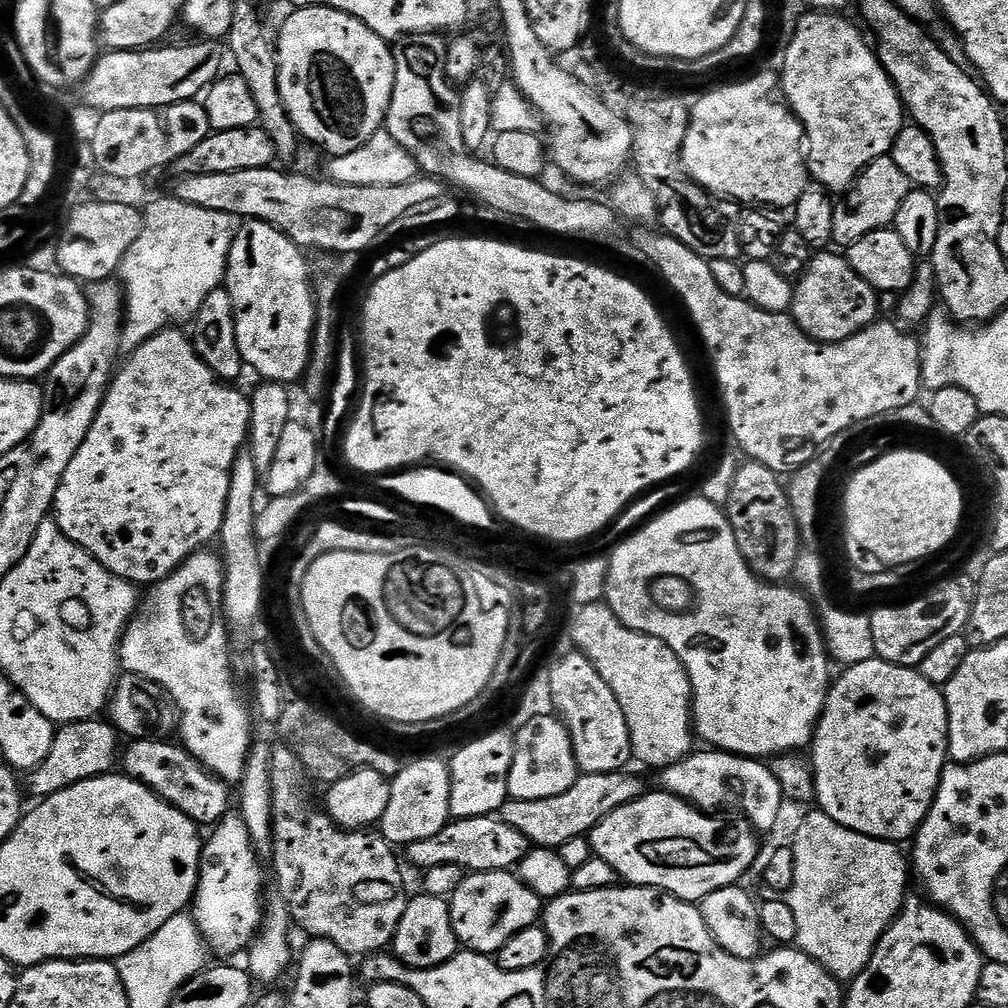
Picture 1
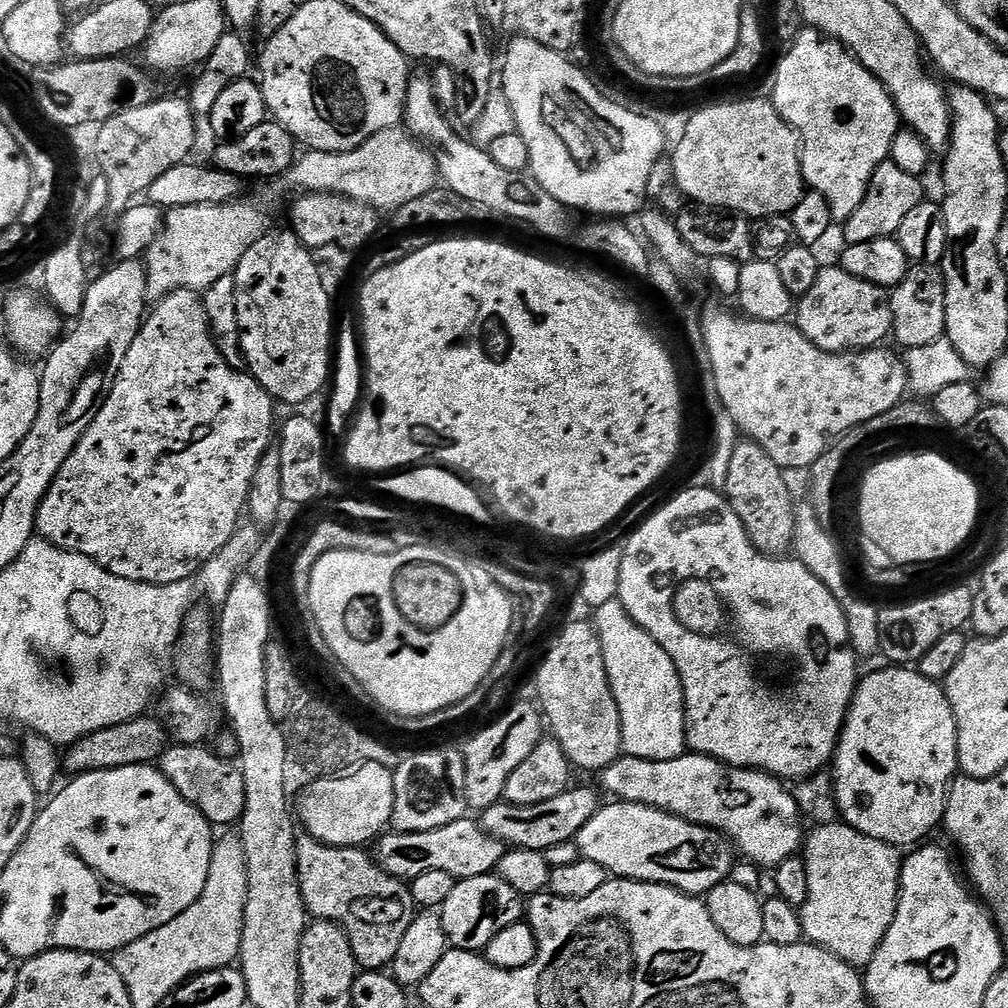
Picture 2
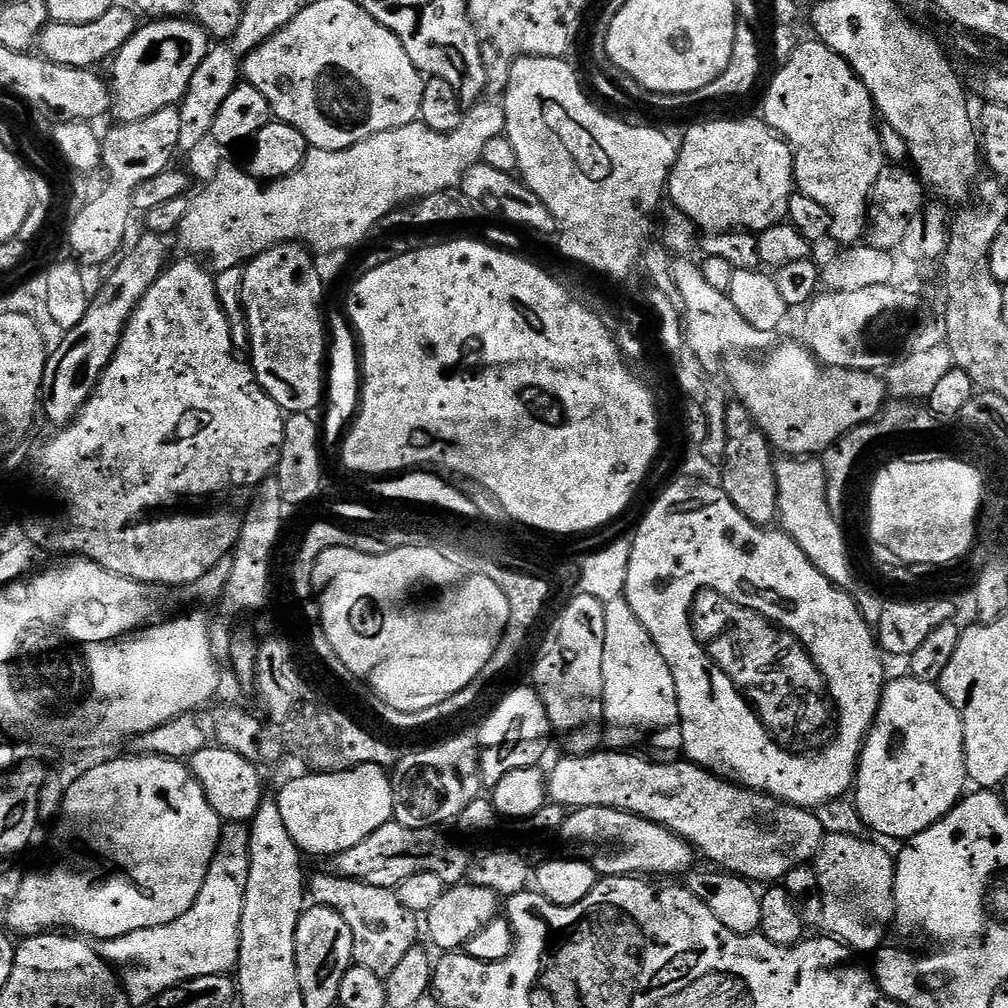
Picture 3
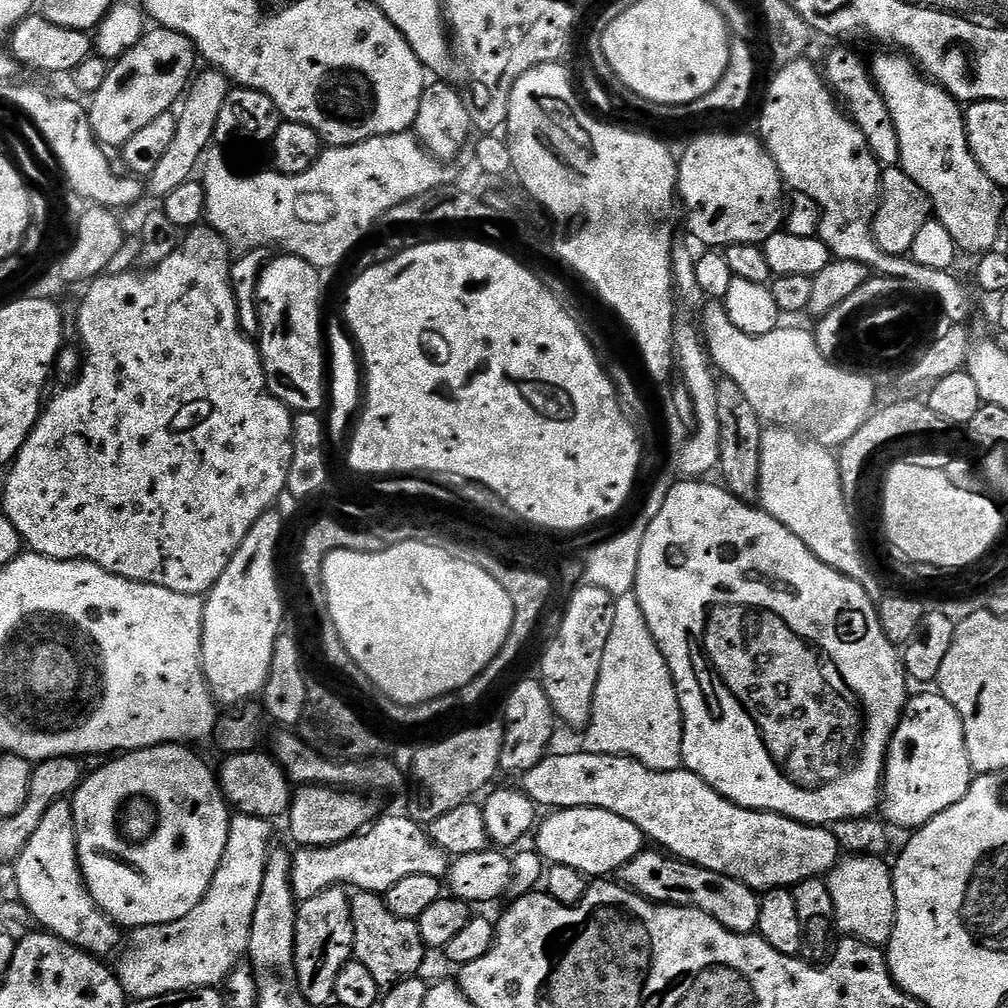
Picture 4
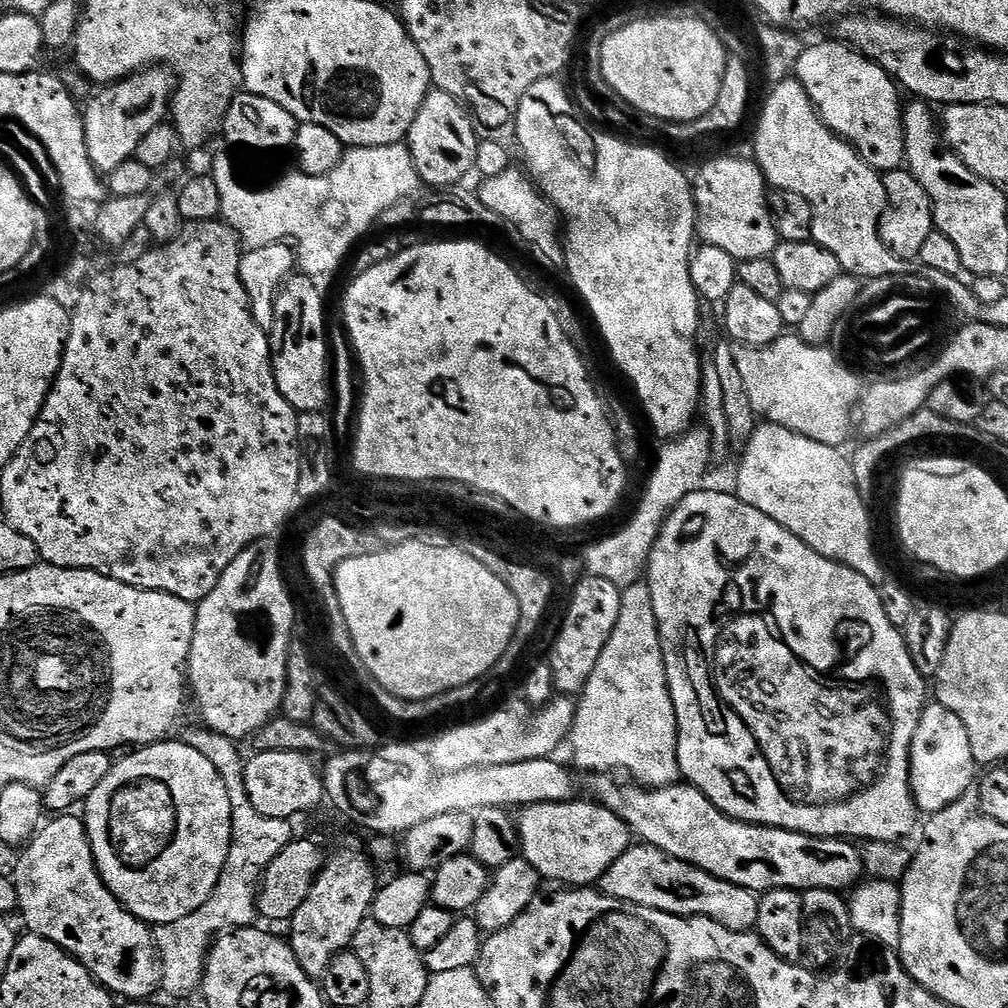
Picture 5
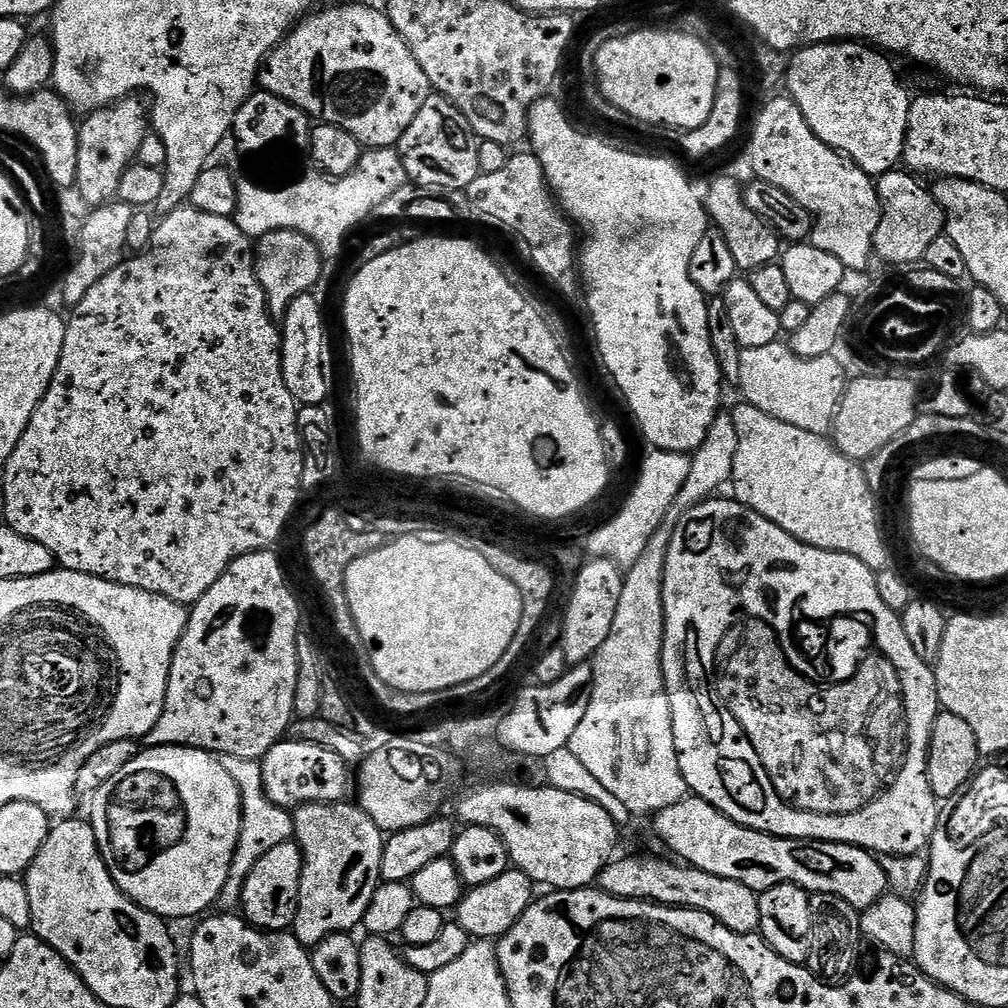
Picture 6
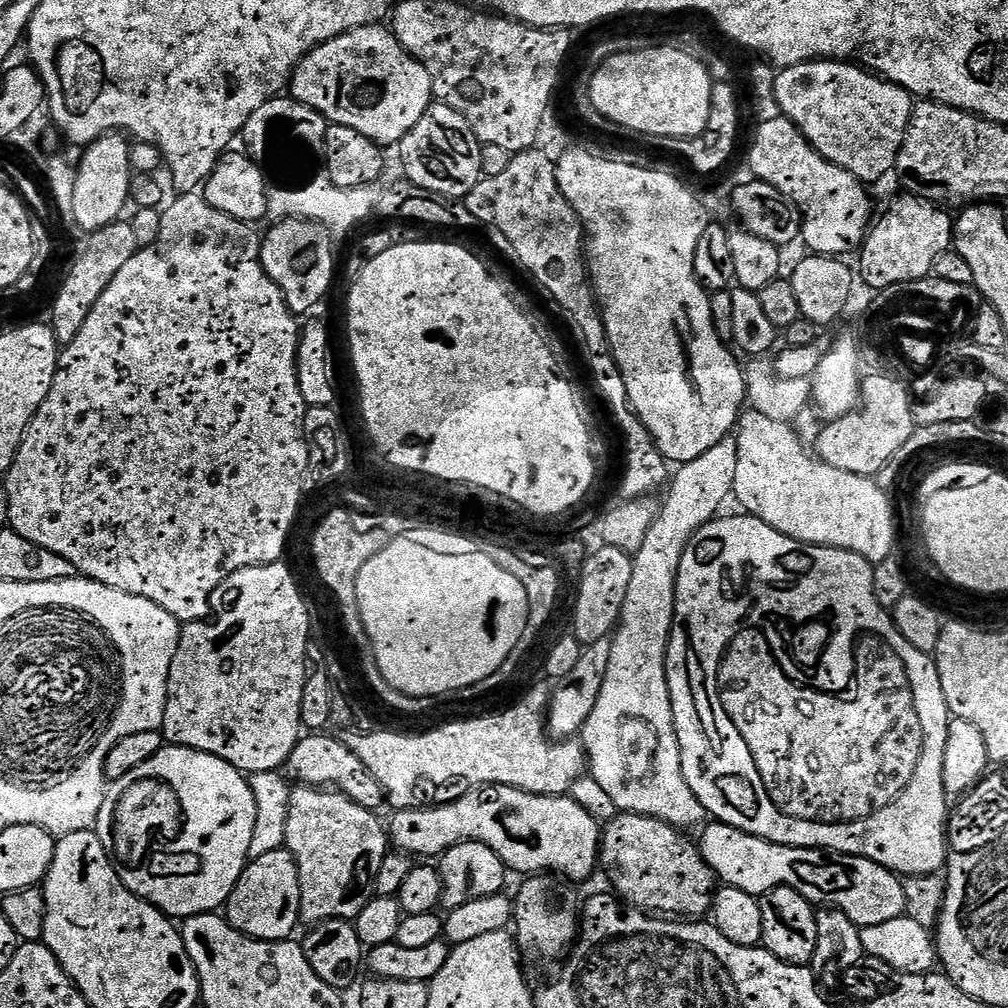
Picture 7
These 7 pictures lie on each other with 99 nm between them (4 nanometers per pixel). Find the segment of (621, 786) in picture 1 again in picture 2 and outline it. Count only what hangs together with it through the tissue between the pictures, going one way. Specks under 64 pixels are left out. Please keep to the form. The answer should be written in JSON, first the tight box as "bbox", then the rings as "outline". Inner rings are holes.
{"bbox":[478,786,602,852],"outline":[[[569,786],[558,798],[550,798],[550,802],[538,802],[534,806],[514,806],[501,802],[483,809],[479,813],[478,823],[490,838],[498,838],[509,849],[521,848],[545,852],[550,846],[558,846],[567,840],[575,841],[577,834],[594,818],[594,814],[602,807],[601,801],[596,801],[595,787],[576,788]]]}

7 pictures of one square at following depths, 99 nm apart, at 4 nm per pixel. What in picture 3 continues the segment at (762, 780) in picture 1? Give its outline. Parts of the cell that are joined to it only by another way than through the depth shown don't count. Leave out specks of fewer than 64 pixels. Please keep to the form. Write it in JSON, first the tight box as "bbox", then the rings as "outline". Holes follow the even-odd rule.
{"bbox":[547,750,826,882],"outline":[[[597,750],[588,756],[565,755],[565,760],[560,760],[553,766],[552,772],[547,773],[548,778],[548,799],[551,803],[560,804],[566,810],[578,808],[617,808],[620,812],[629,812],[635,816],[646,818],[663,828],[669,828],[676,836],[680,836],[686,843],[692,845],[693,849],[701,857],[713,860],[717,869],[730,872],[733,876],[742,876],[749,882],[756,880],[772,880],[768,882],[783,881],[784,875],[790,870],[794,870],[799,864],[806,864],[815,861],[816,853],[820,851],[821,844],[824,843],[826,835],[822,822],[818,822],[815,811],[807,808],[798,808],[794,804],[787,804],[784,800],[776,800],[773,796],[767,796],[764,792],[756,792],[752,788],[741,788],[738,784],[724,779],[722,776],[715,776],[706,768],[700,768],[691,762],[684,764],[655,764],[652,760],[643,760],[640,754],[633,754],[628,750]]]}

